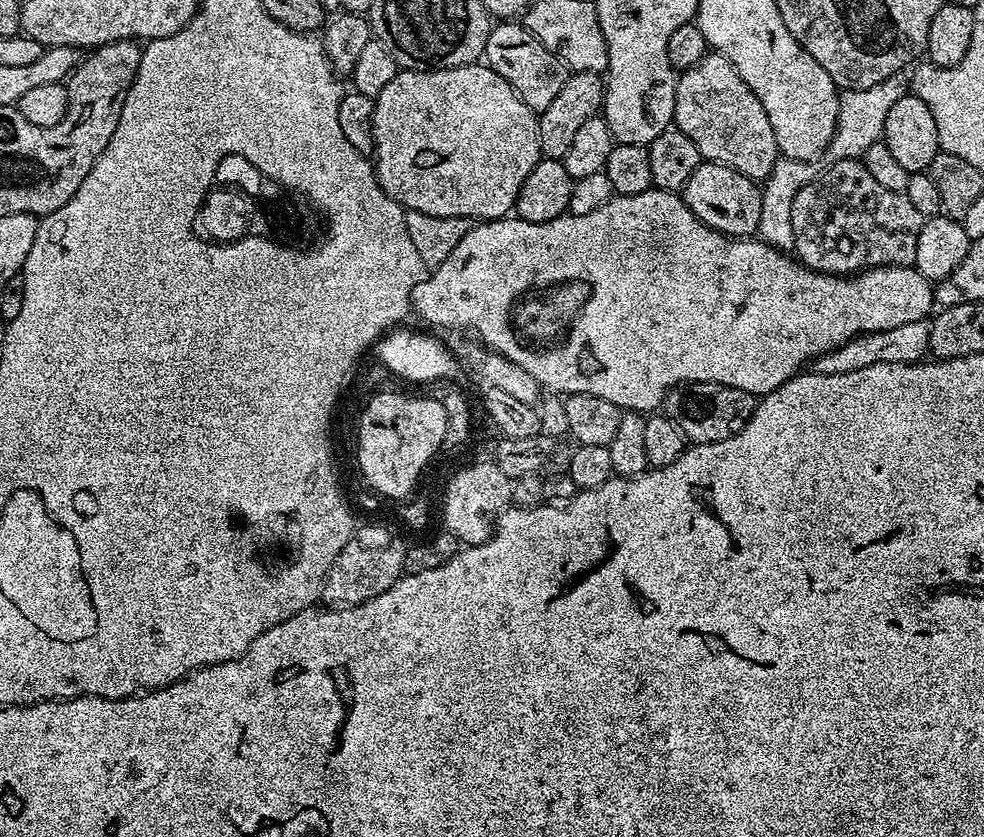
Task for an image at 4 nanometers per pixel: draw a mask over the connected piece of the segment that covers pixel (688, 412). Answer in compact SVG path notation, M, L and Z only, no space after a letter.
M698 382L680 384L670 389L664 396L662 412L684 431L685 437L692 444L713 444L742 431L746 422L750 422L757 403L758 397L746 390L738 390L725 384Z

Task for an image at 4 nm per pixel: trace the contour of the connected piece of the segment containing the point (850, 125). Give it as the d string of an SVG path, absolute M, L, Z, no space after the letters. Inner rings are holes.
M907 71L890 74L890 78L882 78L878 86L870 86L866 90L845 91L838 106L836 132L822 153L823 159L826 158L828 164L839 160L854 160L863 157L870 146L881 143L890 109L898 103L898 98L909 95L909 92L910 76Z

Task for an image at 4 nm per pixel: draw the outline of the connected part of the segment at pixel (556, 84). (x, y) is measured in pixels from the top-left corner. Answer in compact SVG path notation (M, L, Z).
M520 22L493 23L486 38L483 59L489 68L510 82L518 98L522 98L522 102L526 102L526 106L537 114L544 112L546 106L558 98L558 90L562 90L566 79L566 69L561 60L550 54L550 50L546 50L546 46L542 46L542 42L538 42L531 30Z

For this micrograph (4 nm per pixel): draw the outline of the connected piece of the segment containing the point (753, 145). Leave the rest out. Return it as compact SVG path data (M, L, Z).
M705 52L698 63L677 75L673 118L675 127L698 146L705 161L730 166L751 180L767 180L780 156L774 126L770 126L762 102L720 52Z

